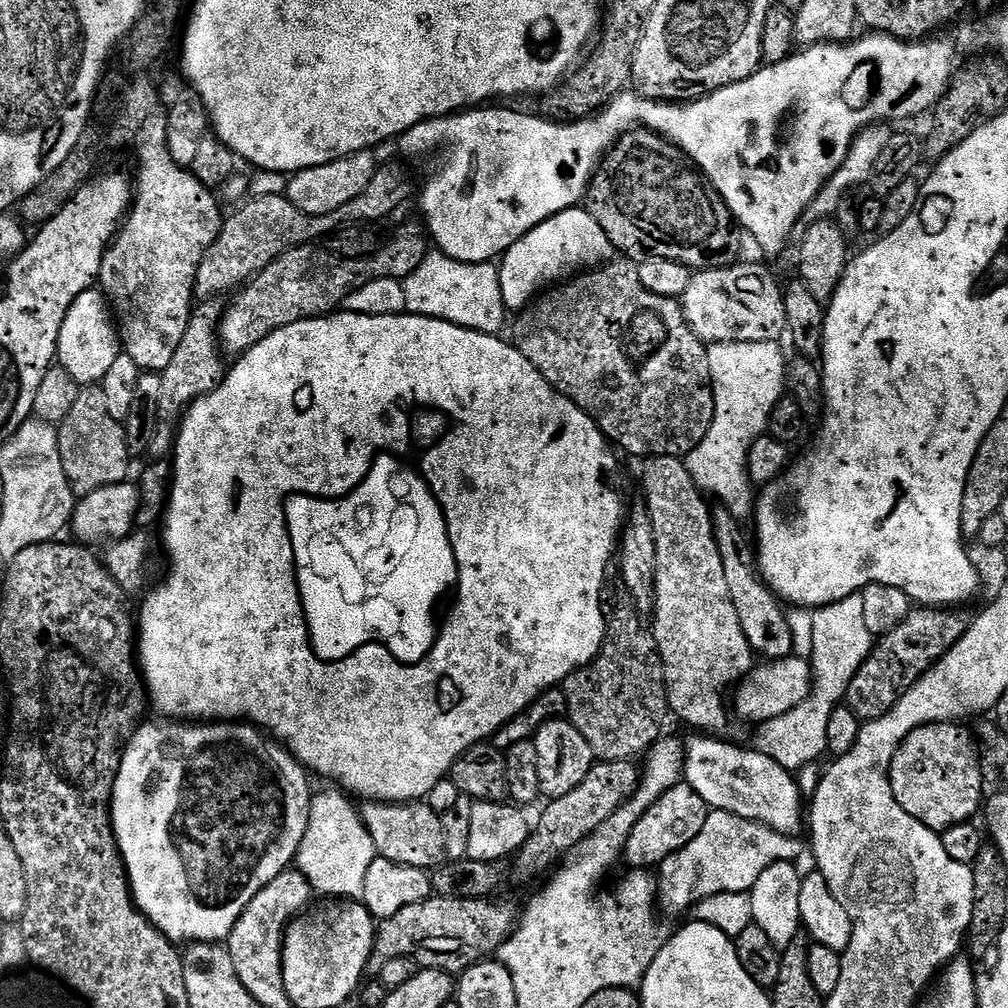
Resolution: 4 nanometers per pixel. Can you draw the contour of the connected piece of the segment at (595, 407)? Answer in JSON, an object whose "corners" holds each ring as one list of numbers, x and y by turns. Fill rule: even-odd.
{"corners":[[616,258,601,267,591,269,567,282,561,283,559,286,553,287,551,290,545,291,539,299,529,304,527,308,523,309,523,311,515,317,515,320,517,319,516,325,512,328,510,340,511,343,515,344,516,349,540,371,542,378,546,378,546,382,550,382,550,386,557,388,563,396,574,401,587,416,592,417,592,421,599,426,613,445,619,446,621,449,624,447,632,456,644,456,643,458,678,456,684,458,687,457,689,452,692,452,700,445,702,438,706,438,706,434,710,430,712,419,716,413,708,353,704,350,696,352,695,346,697,347,697,345,694,343,694,337,691,331,687,330,679,333,679,337,675,341,675,345,671,351,661,355,655,355,654,358,643,361,639,367,637,367,633,361,629,360,626,351,626,337,629,328,632,326,632,320,635,319,637,313,639,313,642,308,642,301,645,299,645,296,646,293,640,281,639,263,627,258]]}

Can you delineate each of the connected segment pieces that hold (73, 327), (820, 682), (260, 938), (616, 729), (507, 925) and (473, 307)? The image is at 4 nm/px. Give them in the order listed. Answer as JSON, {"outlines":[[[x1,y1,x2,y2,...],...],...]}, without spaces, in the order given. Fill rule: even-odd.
{"outlines":[[[91,288,73,302,59,332,57,361,81,386,92,386,103,378,116,357,122,354,119,331,111,307,103,291]],[[859,594,817,608,813,616,816,617,812,620,810,655,814,669,812,693,801,704,794,706,794,710,773,720,763,721,756,734,760,739,756,744,757,751,774,758,774,762,793,774,800,774,803,768,810,767,820,755,828,752,830,716,836,708,841,707,848,695,850,682,854,682,854,674,858,674,862,662,866,662,874,647,874,638,870,630,866,630,866,617]],[[286,870,278,874,272,882,267,884,242,910,238,922,226,937,227,951,249,977,275,984,284,974,284,934,289,924,309,907,314,889,311,881,304,876,303,871]],[[632,610,613,615,604,647,595,660,566,677,562,685,572,725,590,742,600,760,643,757,661,739,660,723,670,712,664,663,655,639,639,619,643,620]],[[433,894,410,906,402,906,398,914,387,917,376,929,376,945,368,959,368,972,380,972,387,960,404,956,412,944,436,956,461,956,464,962,479,962,491,957,500,945,512,935,518,923,518,908,508,900,462,896,459,894]],[[432,250,422,262,422,266,418,266,418,270,414,270,414,274,407,276,402,283,406,290,406,306,411,315,445,320,487,336,503,333,506,309,500,285,500,269,495,263,467,264,450,258,445,252]]]}

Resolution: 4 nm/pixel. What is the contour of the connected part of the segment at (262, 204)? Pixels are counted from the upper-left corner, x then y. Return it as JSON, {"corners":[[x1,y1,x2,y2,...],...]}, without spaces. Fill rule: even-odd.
{"corners":[[388,164,385,168,384,165,377,167,366,190,358,198,351,199,346,206,330,214,306,214,291,204,287,195,249,199,240,206,245,208,238,209,229,220,227,217,221,223,220,237,214,246,210,246,210,250,206,250,196,275,196,296,223,297,226,292,235,293,283,252,315,245,323,241,320,240,323,236,331,237,340,229,349,228,351,224,379,225,379,220,386,219,391,212,398,211,407,202,411,192,412,184,408,181,407,170,400,164]]}

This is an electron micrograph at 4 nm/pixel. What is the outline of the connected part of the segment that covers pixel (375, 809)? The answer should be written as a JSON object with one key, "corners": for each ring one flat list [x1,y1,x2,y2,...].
{"corners":[[368,802,362,808,364,823,376,840,377,849,407,864,425,863,424,856,436,856,445,851,444,822,428,802]]}

